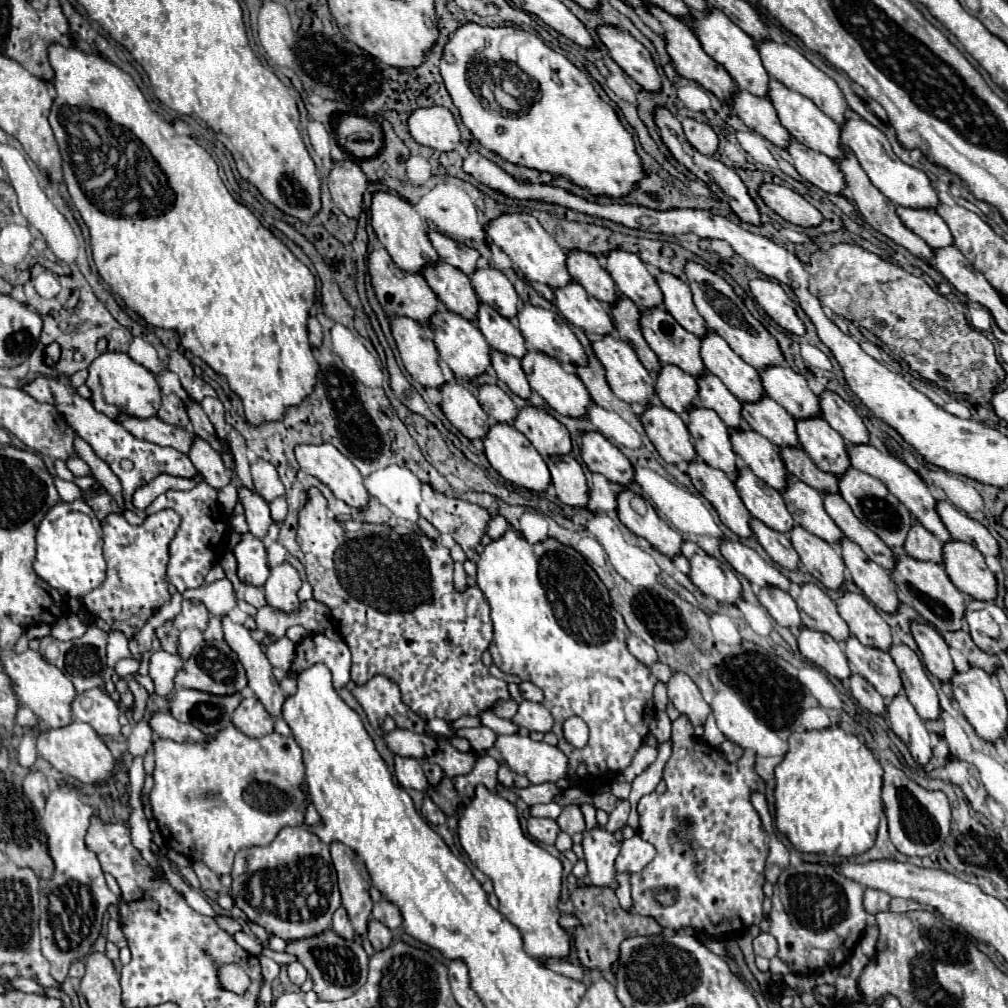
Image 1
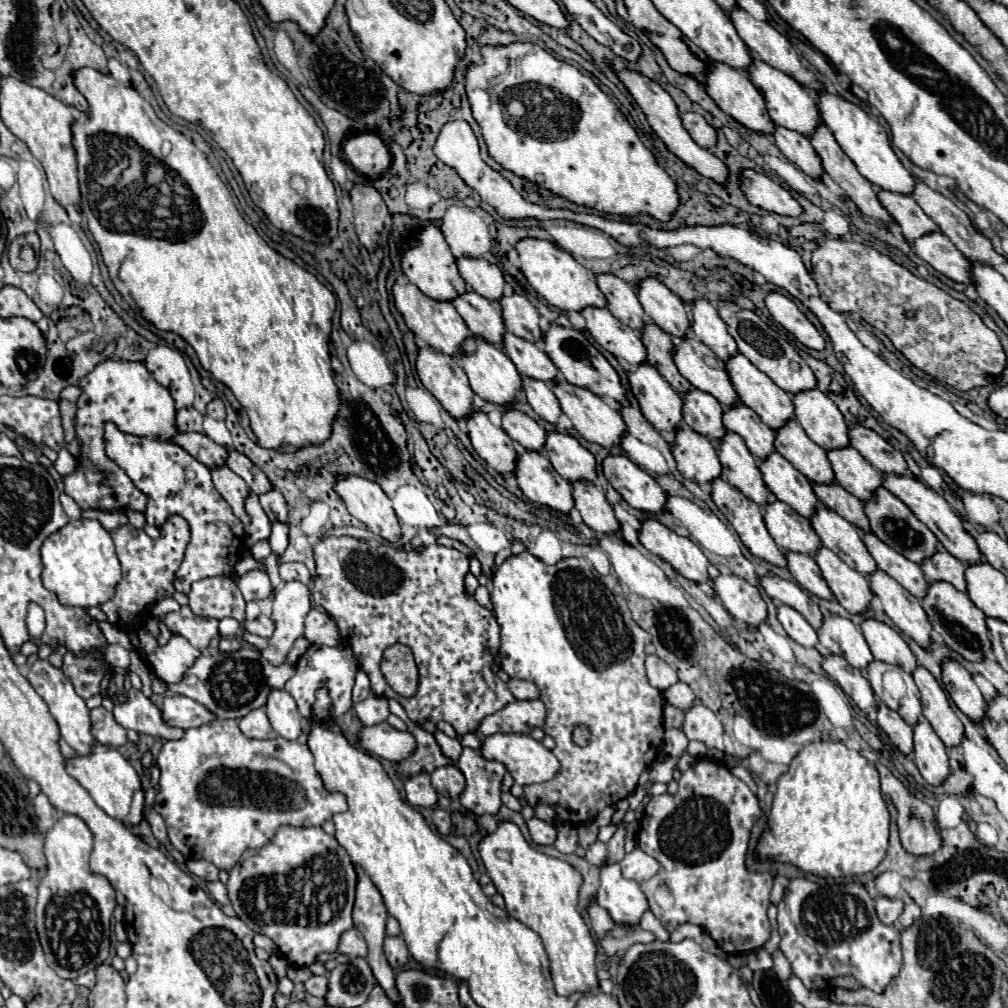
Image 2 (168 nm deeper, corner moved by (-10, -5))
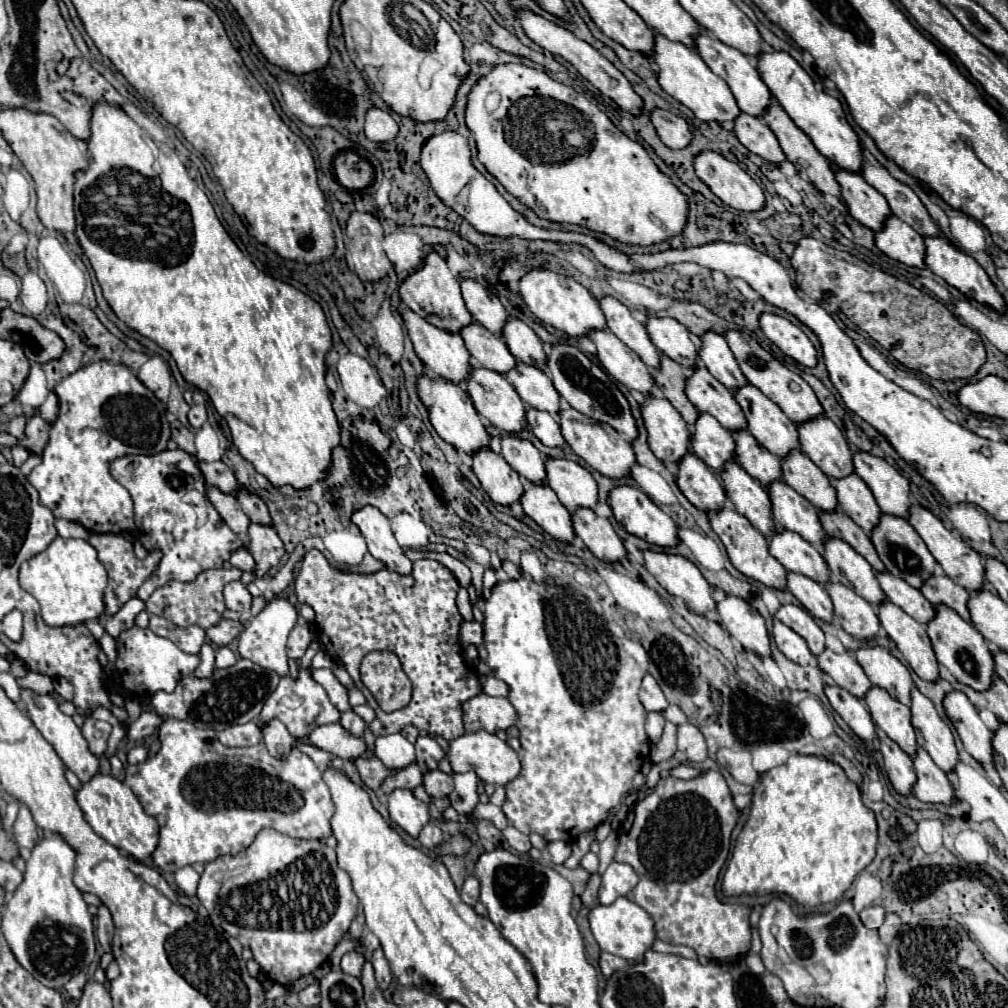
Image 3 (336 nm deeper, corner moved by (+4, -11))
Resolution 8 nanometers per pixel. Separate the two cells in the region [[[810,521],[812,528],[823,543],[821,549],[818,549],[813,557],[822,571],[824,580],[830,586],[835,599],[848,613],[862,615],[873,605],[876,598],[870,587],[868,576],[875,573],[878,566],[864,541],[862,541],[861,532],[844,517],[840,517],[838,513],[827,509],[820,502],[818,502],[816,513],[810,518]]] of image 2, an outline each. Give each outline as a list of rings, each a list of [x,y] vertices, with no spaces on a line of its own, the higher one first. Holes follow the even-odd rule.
[[[818,502],[810,521],[823,546],[836,553],[846,565],[866,576],[878,570],[875,559],[862,541],[861,532],[844,517]]]
[[[822,546],[813,556],[835,599],[851,615],[862,615],[876,598],[868,576],[849,567],[830,549]]]

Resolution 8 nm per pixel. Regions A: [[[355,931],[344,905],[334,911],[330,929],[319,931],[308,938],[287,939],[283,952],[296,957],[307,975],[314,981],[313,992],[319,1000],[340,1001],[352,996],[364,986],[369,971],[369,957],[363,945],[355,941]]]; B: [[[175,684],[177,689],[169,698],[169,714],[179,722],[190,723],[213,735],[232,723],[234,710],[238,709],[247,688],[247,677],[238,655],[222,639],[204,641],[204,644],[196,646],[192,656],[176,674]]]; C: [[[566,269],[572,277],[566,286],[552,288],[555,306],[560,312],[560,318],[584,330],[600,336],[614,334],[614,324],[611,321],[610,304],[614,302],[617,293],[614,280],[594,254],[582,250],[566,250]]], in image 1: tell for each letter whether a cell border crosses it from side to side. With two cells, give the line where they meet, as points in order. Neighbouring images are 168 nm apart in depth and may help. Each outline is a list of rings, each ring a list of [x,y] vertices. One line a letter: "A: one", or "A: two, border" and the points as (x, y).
A: two, border (330, 927), (343, 937), (353, 939)
B: two, border (177, 688), (193, 688), (217, 694), (227, 694), (238, 690), (243, 691)
C: two, border (572, 281), (577, 281), (591, 295), (609, 304)

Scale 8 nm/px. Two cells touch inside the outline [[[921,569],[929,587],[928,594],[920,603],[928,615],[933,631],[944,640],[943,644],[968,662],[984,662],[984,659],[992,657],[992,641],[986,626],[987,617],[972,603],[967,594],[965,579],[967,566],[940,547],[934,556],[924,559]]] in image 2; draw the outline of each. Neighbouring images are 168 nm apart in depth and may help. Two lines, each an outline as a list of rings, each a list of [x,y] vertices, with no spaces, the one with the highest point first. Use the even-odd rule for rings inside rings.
[[[939,548],[934,556],[921,563],[926,580],[929,583],[945,581],[956,587],[961,593],[967,592],[965,570],[967,566],[950,555],[944,548]]]
[[[945,581],[929,583],[928,594],[920,600],[920,603],[928,615],[933,631],[942,637],[945,646],[968,662],[984,662],[984,659],[992,657],[992,641],[986,626],[987,617],[972,603],[967,592],[961,593]]]

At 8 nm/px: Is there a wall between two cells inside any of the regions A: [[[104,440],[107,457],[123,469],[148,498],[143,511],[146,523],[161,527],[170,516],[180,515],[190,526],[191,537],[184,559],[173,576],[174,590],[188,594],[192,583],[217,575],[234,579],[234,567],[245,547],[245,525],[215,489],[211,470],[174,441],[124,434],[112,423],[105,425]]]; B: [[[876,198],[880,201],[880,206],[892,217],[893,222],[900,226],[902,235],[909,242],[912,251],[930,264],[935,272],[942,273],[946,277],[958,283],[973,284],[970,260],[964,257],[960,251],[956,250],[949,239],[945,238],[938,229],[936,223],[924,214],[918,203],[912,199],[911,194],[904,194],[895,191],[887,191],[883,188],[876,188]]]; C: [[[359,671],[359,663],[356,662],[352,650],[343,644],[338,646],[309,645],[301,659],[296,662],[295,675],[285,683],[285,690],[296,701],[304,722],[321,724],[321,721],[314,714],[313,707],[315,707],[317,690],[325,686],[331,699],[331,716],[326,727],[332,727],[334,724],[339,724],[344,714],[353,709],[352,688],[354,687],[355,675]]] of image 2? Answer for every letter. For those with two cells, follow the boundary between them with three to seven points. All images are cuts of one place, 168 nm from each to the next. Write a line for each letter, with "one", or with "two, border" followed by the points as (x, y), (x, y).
A: one
B: two, border (938, 231), (931, 230), (926, 234), (921, 234), (913, 238), (909, 243)
C: one

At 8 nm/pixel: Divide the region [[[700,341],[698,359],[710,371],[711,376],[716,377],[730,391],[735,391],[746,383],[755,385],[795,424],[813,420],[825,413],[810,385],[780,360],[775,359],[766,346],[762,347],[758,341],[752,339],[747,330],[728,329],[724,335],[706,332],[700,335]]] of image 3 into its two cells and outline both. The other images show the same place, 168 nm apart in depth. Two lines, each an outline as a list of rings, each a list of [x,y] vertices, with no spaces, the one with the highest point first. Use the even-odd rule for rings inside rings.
[[[728,329],[724,333],[724,337],[748,383],[758,387],[768,399],[774,401],[790,421],[795,424],[801,424],[802,421],[813,420],[814,417],[823,416],[825,413],[823,406],[810,385],[780,360],[775,359],[766,346],[762,347],[758,341],[752,339],[750,332],[745,329],[741,331]]]
[[[706,332],[700,335],[700,350],[698,359],[710,371],[711,376],[716,377],[724,387],[735,391],[738,387],[746,385],[748,380],[742,374],[740,366],[724,335],[715,332]]]

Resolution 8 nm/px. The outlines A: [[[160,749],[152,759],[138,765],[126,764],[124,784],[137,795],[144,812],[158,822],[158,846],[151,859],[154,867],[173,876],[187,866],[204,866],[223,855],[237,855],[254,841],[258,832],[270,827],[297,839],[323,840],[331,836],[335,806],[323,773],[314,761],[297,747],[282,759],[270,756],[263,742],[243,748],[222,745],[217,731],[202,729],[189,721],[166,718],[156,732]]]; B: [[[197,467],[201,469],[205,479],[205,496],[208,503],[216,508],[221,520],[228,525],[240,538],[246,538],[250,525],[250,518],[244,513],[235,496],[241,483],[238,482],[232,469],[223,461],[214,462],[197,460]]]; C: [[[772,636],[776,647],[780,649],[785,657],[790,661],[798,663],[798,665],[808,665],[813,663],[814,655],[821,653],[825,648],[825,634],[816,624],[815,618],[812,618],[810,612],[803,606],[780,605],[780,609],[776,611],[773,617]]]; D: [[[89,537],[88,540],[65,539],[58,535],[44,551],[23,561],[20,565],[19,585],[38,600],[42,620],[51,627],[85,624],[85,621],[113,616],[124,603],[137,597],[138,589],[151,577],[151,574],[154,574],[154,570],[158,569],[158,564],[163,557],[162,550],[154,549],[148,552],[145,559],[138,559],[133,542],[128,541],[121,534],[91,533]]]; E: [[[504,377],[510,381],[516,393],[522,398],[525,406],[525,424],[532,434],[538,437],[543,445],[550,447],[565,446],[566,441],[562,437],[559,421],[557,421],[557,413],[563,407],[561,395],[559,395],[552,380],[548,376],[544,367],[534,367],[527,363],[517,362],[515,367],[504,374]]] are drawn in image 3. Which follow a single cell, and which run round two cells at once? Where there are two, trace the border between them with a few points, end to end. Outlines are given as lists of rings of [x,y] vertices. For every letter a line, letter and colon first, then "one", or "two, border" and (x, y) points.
A: one
B: two, border (206, 485), (217, 486), (223, 492), (234, 496)
C: two, border (773, 618), (778, 618), (795, 631), (814, 654)
D: two, border (88, 540), (107, 574), (107, 584), (102, 597), (103, 616)
E: two, border (526, 405), (545, 410), (555, 417)

